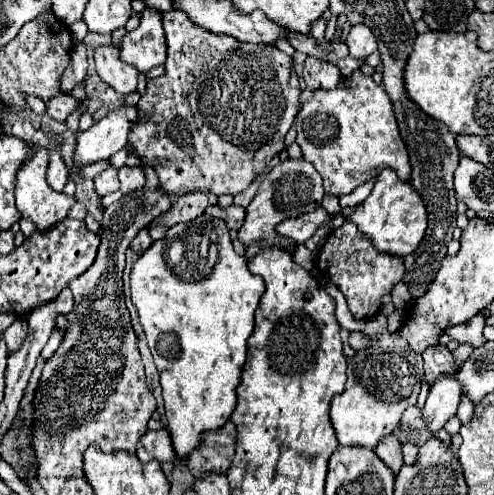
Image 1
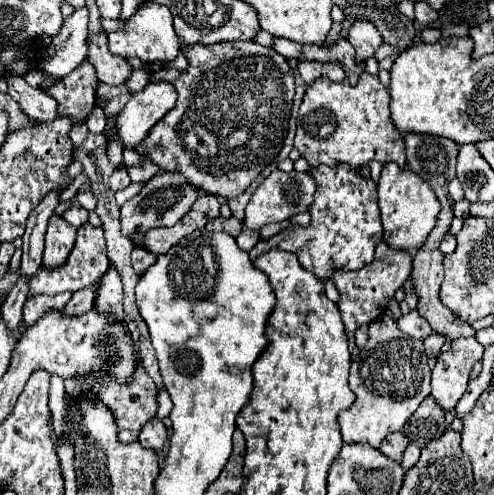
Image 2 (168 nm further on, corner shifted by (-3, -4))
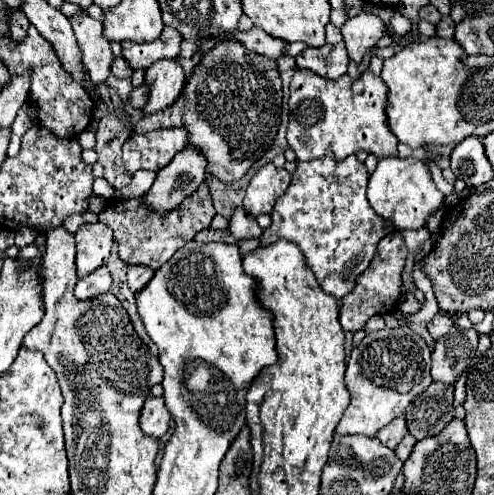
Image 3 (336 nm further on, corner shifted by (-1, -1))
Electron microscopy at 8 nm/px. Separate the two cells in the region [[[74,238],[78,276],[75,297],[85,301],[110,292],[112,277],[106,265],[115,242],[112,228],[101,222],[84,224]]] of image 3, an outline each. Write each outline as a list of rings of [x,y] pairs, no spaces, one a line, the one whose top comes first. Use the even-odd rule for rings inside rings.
[[[101,222],[84,224],[76,230],[74,238],[78,278],[84,278],[96,268],[107,265],[115,242],[112,228]]]
[[[100,266],[84,278],[78,278],[74,288],[75,297],[79,300],[90,300],[110,292],[112,277],[107,266]]]

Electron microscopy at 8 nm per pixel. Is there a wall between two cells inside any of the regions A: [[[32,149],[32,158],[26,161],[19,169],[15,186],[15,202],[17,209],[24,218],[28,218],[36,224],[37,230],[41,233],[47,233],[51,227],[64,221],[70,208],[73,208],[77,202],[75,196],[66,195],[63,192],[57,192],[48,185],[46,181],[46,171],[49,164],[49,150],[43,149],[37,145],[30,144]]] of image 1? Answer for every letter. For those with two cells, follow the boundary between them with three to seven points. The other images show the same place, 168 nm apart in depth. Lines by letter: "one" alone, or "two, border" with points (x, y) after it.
A: one

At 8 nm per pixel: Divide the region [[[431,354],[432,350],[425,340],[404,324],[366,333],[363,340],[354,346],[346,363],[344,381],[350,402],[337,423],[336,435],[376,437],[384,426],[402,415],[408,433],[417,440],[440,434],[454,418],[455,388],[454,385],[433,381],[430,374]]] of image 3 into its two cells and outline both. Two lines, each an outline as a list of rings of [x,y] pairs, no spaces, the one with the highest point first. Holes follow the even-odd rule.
[[[404,324],[396,328],[370,331],[354,346],[346,363],[344,381],[350,402],[335,433],[338,436],[364,435],[376,437],[377,432],[397,417],[433,382],[430,374],[432,350],[425,340]]]
[[[433,381],[405,408],[404,418],[408,433],[424,440],[441,431],[453,420],[454,385]]]

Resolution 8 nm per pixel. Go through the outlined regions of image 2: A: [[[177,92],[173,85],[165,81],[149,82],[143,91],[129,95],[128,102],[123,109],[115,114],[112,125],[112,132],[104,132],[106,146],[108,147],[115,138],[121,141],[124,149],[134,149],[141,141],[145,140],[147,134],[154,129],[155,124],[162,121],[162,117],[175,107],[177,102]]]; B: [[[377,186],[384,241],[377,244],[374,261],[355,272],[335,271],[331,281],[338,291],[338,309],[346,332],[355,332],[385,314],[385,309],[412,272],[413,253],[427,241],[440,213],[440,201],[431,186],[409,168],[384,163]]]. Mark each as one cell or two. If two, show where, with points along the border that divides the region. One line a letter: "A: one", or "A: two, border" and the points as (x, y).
A: one
B: two, border (383, 242), (386, 242), (395, 249), (407, 250), (412, 253)

